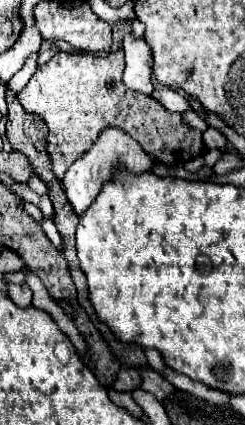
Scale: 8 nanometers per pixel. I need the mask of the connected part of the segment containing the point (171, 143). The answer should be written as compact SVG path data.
M123 50L109 52L107 56L57 52L17 94L21 106L31 114L41 116L49 126L47 150L51 154L55 178L61 178L67 168L91 148L99 132L107 126L119 126L125 130L161 164L185 164L207 152L199 130L187 126L181 114L171 114L155 98L129 90L121 80L123 70Z

